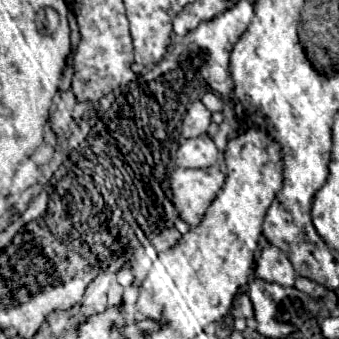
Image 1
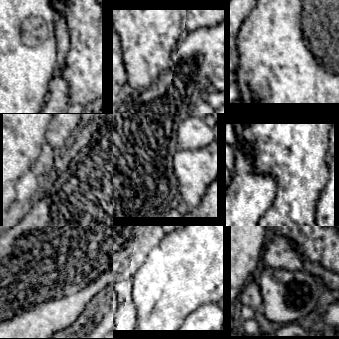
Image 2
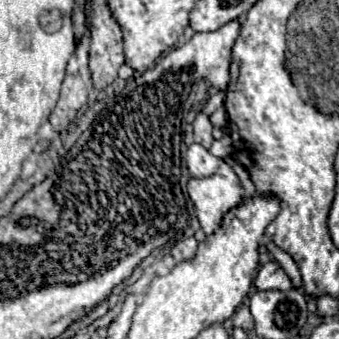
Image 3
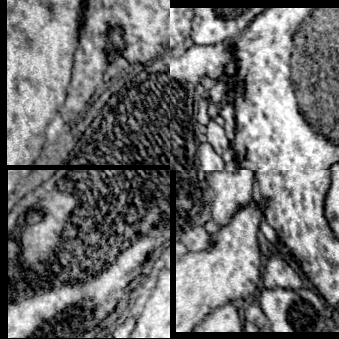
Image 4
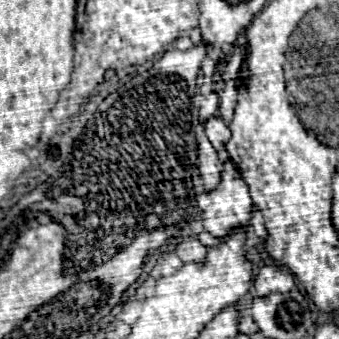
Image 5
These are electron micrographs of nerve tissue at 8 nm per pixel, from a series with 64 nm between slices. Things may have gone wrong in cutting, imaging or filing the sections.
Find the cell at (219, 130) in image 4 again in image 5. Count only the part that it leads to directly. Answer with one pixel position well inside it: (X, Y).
(220, 134)

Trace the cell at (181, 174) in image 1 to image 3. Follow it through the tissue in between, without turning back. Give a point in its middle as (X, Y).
(213, 196)

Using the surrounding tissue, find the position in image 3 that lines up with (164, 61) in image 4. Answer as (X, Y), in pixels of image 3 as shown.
(156, 68)

